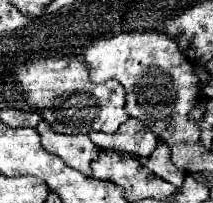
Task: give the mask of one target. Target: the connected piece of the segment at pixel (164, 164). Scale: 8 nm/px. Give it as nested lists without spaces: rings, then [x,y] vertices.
[[[159,143],[155,153],[147,159],[139,159],[145,167],[149,167],[155,175],[163,177],[165,181],[169,181],[171,185],[175,187],[181,187],[183,185],[183,179],[185,179],[185,173],[179,171],[173,163],[171,163],[171,155],[169,155],[169,149],[165,143]]]

